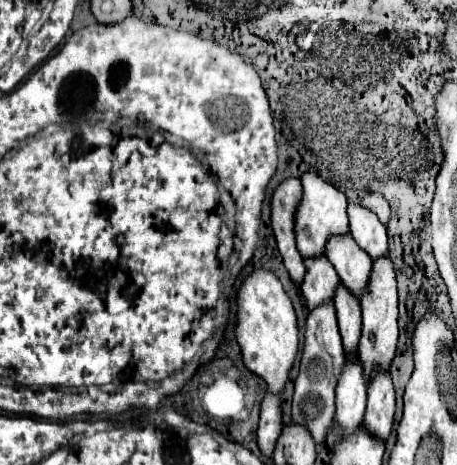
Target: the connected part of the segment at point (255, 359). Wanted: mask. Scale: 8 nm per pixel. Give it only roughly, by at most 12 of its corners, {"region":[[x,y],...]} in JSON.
{"region":[[258,269],[238,293],[244,365],[280,395],[298,319],[282,283]]}

